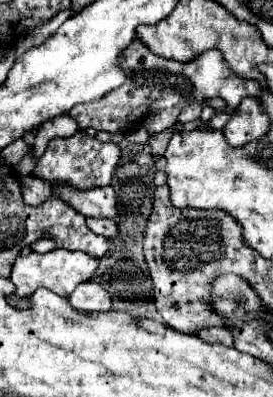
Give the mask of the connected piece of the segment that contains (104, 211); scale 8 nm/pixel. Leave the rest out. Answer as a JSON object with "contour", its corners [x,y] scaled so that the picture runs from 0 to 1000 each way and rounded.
{"contour":[[[216,469],[216,474],[201,474],[201,489],[319,549],[436,554],[436,544],[443,544],[429,529],[429,499],[421,499],[421,484],[407,469],[348,474],[348,479],[319,479],[319,484],[289,484],[253,469],[231,469],[231,474]]]}

